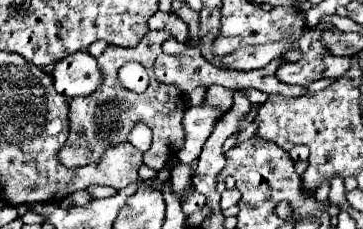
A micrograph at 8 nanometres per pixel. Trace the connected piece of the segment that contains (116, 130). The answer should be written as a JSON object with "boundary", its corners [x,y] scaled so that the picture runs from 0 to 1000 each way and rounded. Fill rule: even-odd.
{"boundary":[[[413,131],[391,166],[391,183],[369,210],[325,210],[309,192],[287,218],[287,236],[270,253],[270,279],[287,323],[287,358],[270,384],[270,402],[259,402],[253,419],[237,419],[237,428],[193,437],[193,585],[187,585],[187,611],[171,646],[171,664],[160,672],[160,690],[171,699],[176,725],[237,725],[237,716],[270,707],[298,638],[347,620],[353,576],[375,533],[408,541],[424,576],[419,646],[397,672],[402,725],[413,725],[424,742],[446,742],[468,690],[468,638],[474,638],[474,681],[501,646],[501,629],[507,629],[501,498],[512,472],[512,428],[490,402],[485,376],[435,367],[435,349],[419,332],[419,279],[424,279],[430,245],[446,227],[446,183],[463,166],[468,166],[468,140]],[[358,262],[375,262],[402,306],[413,306],[413,376],[397,410],[369,410],[347,384],[336,384],[320,349],[331,288]],[[259,437],[281,437],[287,454],[259,454]]]}

